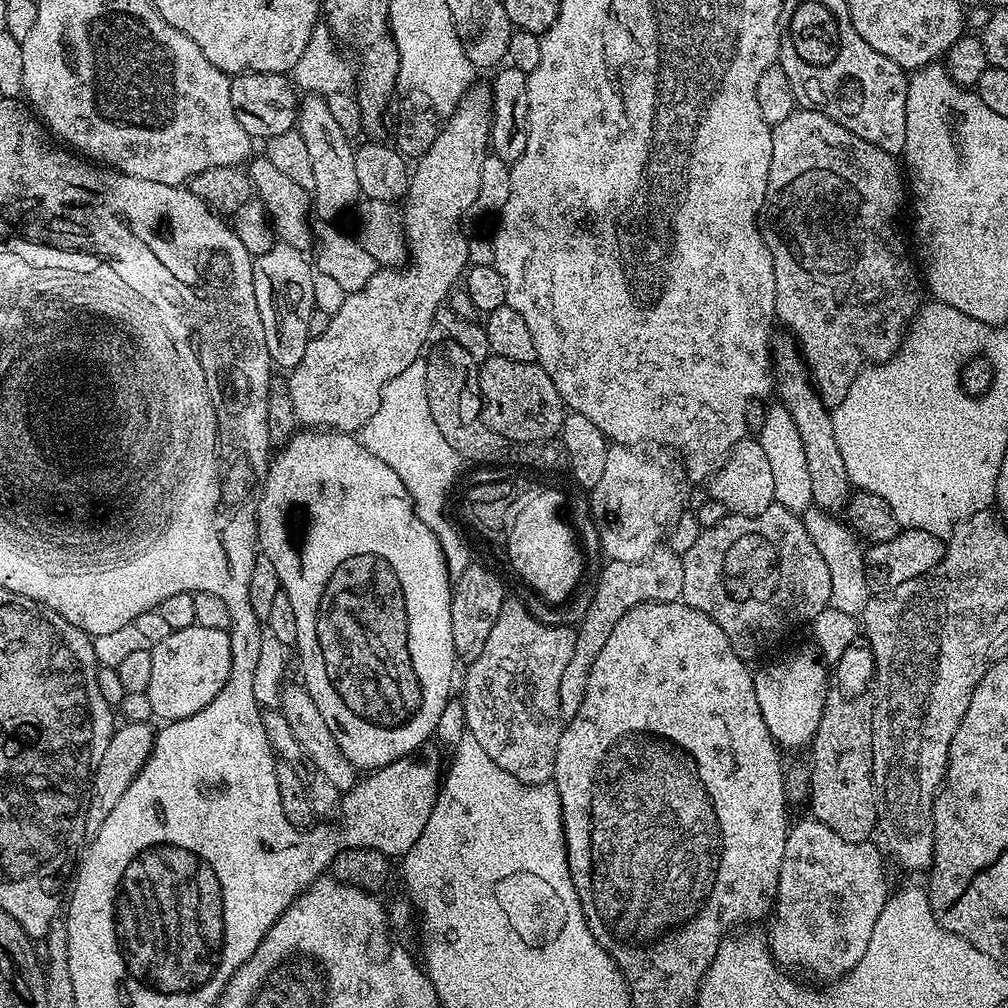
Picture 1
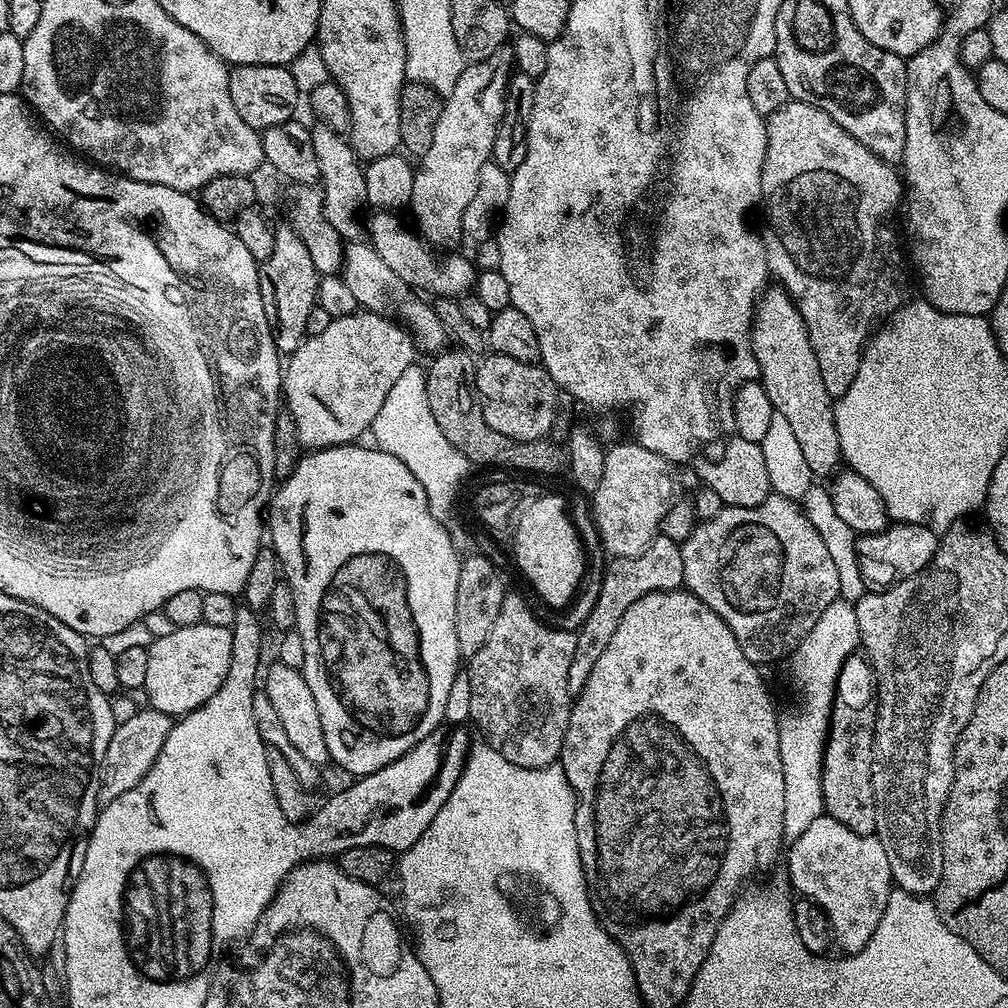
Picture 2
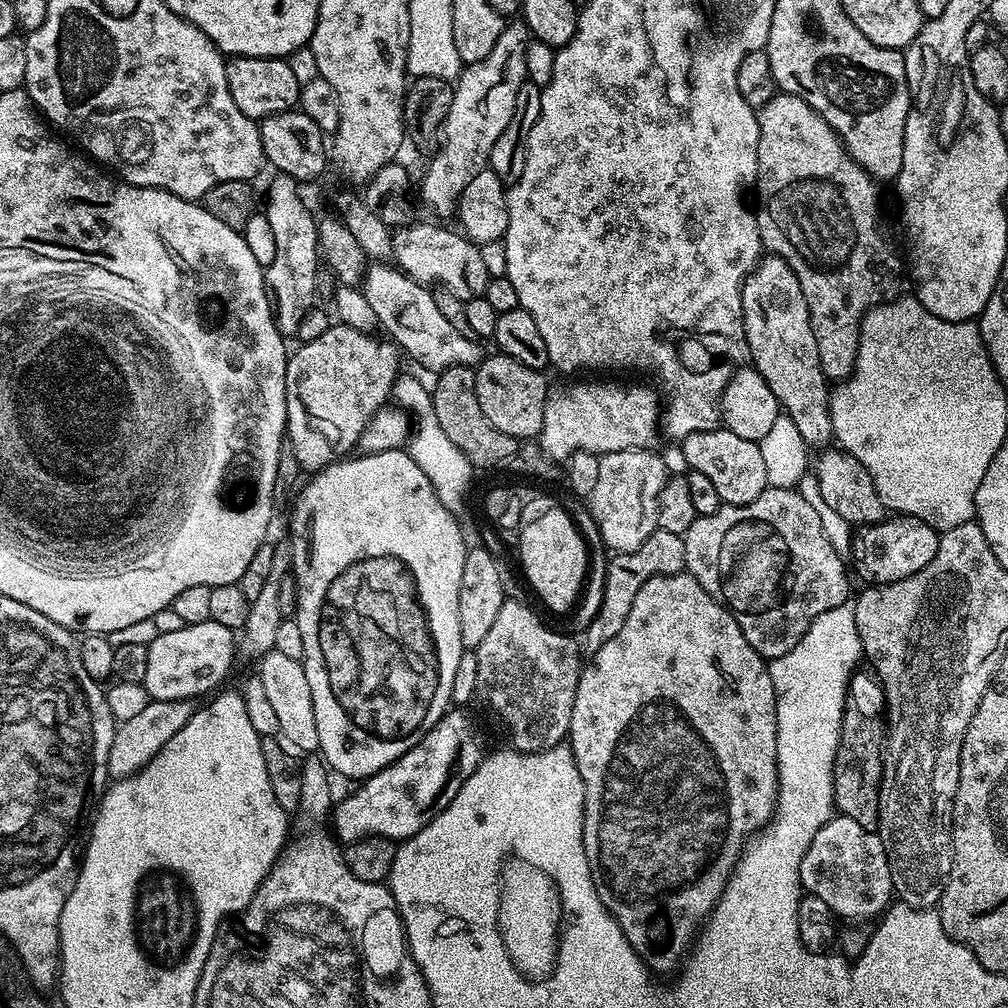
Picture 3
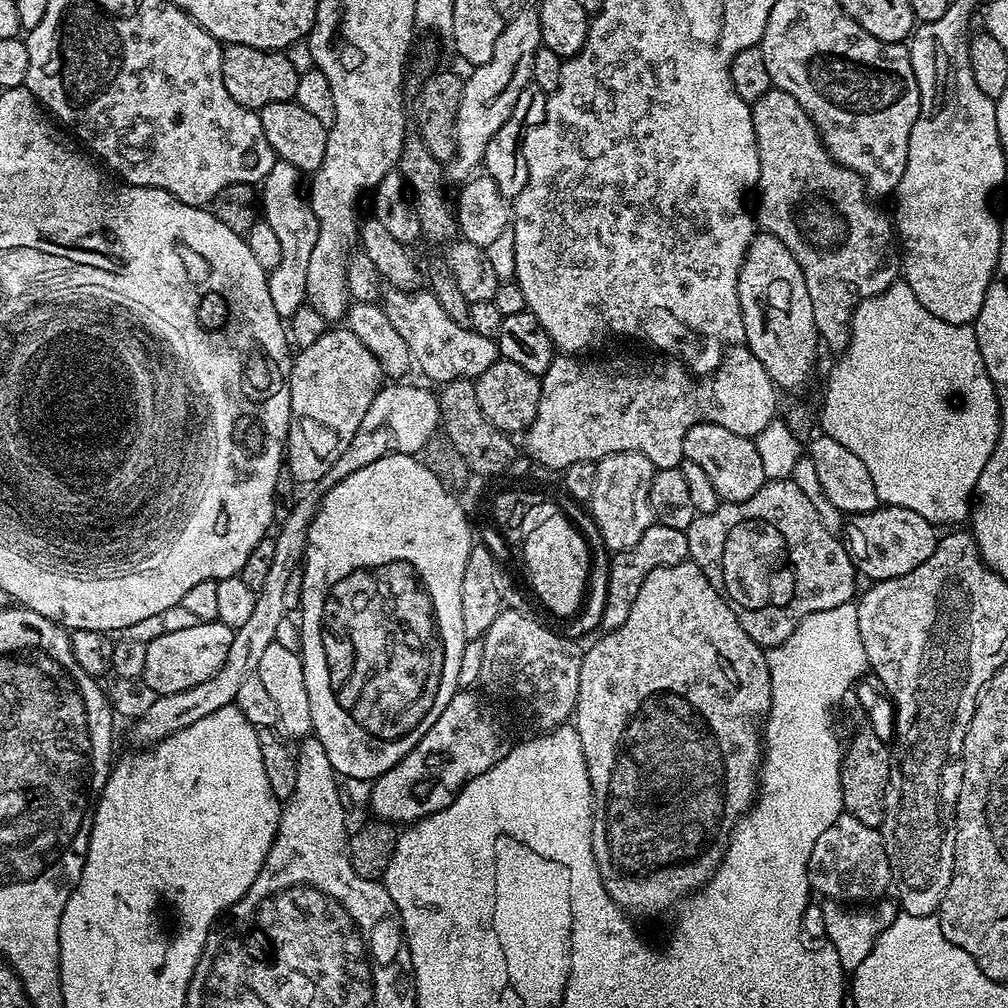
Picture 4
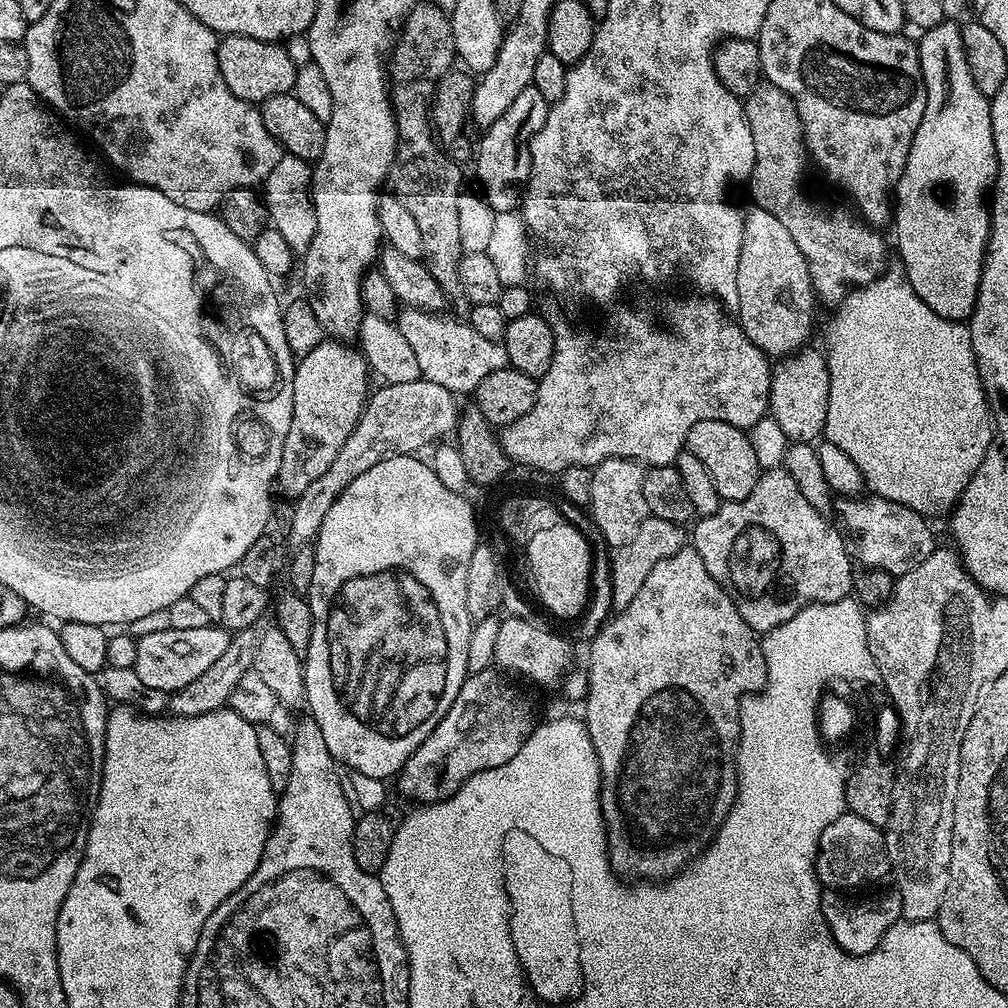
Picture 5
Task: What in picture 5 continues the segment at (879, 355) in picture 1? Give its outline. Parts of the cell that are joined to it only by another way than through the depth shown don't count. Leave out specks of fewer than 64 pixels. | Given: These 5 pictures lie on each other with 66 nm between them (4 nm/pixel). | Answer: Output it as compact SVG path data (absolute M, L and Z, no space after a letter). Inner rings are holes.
M761 82L756 85L756 89L750 93L743 101L744 113L746 114L746 122L750 122L750 134L754 138L754 166L750 177L750 185L752 184L752 201L755 207L766 210L770 214L774 214L774 218L778 218L778 222L782 222L782 226L786 226L790 238L794 238L794 242L798 242L798 250L802 250L802 254L808 263L810 270L810 278L812 279L812 290L817 301L820 300L824 304L832 304L831 306L839 306L844 299L847 298L849 292L857 288L865 288L867 284L873 284L880 276L883 276L889 267L888 248L890 252L890 244L880 237L881 233L873 229L872 225L865 224L863 219L851 207L843 208L840 204L796 204L796 199L800 196L800 187L804 184L804 160L806 164L806 145L804 143L804 127L798 118L798 110L794 106L794 102L782 90L778 90L778 86Z

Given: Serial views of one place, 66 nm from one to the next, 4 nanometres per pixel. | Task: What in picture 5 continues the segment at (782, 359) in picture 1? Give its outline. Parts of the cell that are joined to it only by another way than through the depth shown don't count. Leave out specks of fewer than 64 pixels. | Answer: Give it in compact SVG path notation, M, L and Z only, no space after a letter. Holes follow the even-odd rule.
M752 206L744 212L744 229L742 230L742 246L738 254L738 302L736 308L738 323L743 328L746 338L758 346L769 358L785 358L800 351L809 342L808 335L812 332L812 304L814 293L812 279L806 258L802 250L798 250L798 242L790 238L786 226L774 218L766 210Z

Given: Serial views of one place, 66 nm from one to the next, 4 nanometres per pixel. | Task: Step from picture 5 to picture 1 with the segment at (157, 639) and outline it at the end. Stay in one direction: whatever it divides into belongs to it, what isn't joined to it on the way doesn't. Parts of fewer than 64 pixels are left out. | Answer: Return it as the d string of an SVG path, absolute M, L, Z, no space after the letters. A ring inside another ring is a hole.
M195 623L188 629L178 629L161 641L153 643L150 651L151 677L146 699L149 710L160 719L160 722L181 720L198 714L202 706L210 706L210 702L218 698L222 686L226 686L230 678L230 638L228 633L222 630L210 630L206 626L198 626Z

